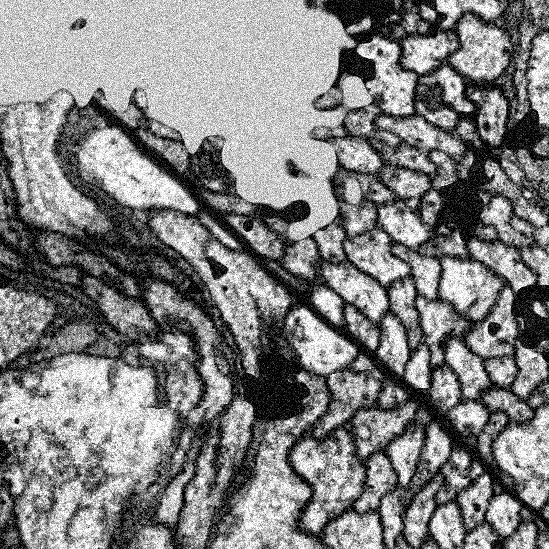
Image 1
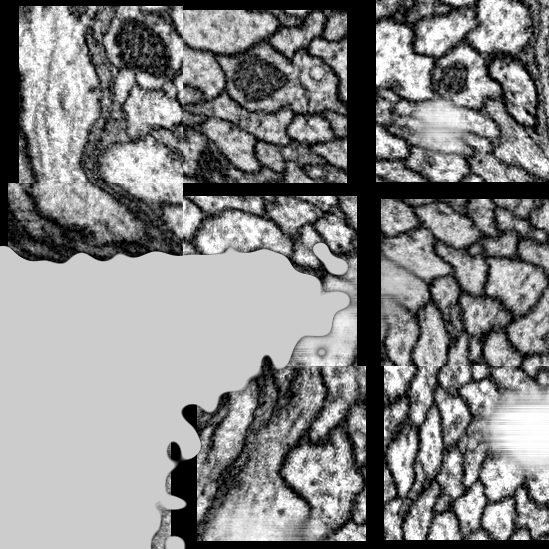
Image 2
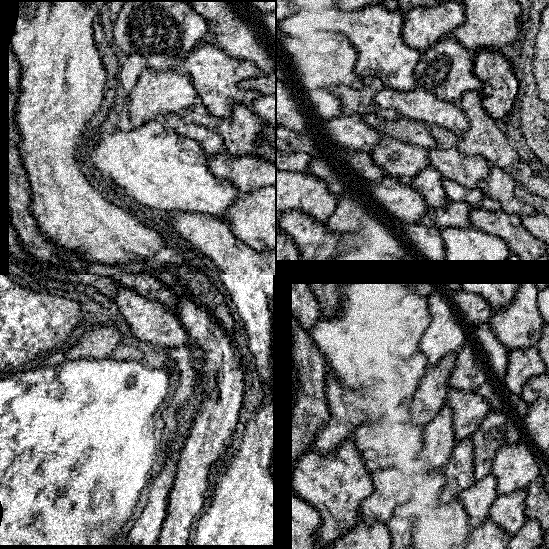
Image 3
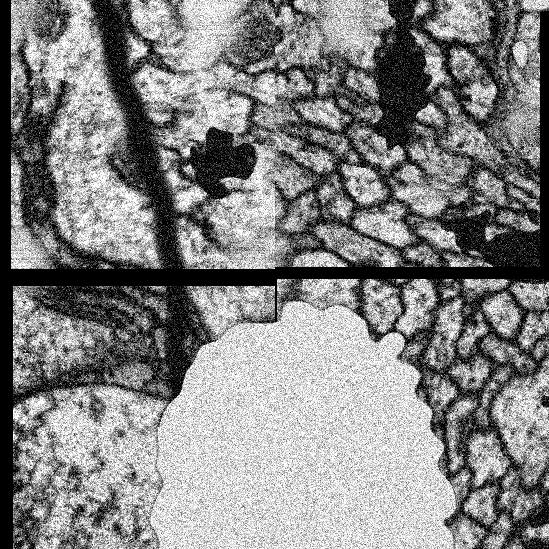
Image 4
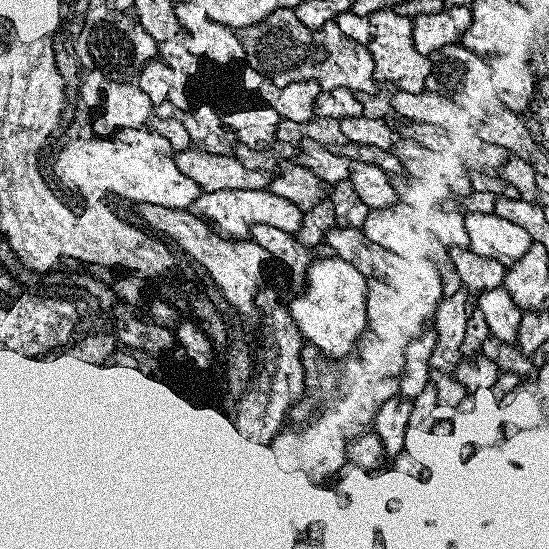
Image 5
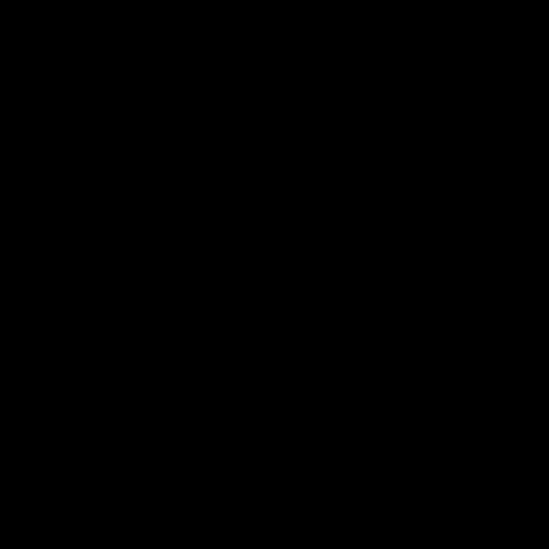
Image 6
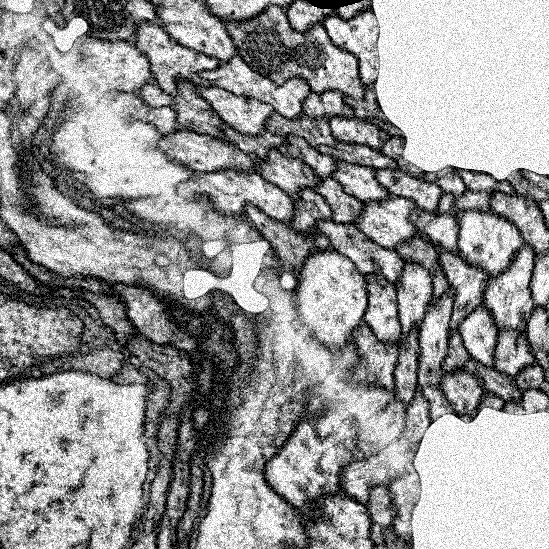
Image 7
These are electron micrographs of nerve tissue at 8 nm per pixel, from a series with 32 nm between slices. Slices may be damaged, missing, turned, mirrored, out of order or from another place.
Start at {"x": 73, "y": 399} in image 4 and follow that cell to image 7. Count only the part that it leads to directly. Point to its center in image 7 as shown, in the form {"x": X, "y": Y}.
{"x": 63, "y": 457}

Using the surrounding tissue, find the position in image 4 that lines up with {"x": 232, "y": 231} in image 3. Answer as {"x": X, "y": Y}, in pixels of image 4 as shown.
{"x": 205, "y": 235}

